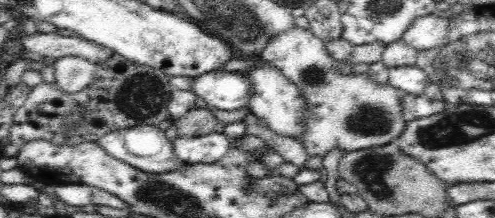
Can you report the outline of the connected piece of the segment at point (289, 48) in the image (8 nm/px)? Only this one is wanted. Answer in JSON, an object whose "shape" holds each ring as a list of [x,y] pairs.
{"shape":[[[296,24],[285,33],[274,35],[264,50],[258,54],[266,64],[271,64],[284,75],[285,79],[298,86],[305,99],[307,116],[305,125],[308,133],[299,139],[306,148],[308,155],[326,155],[330,150],[339,147],[342,151],[359,151],[375,146],[384,146],[395,141],[405,129],[407,124],[400,112],[400,96],[398,89],[390,84],[377,85],[370,81],[368,75],[340,75],[339,65],[325,49],[325,44],[315,37],[309,29],[301,29]]]}

